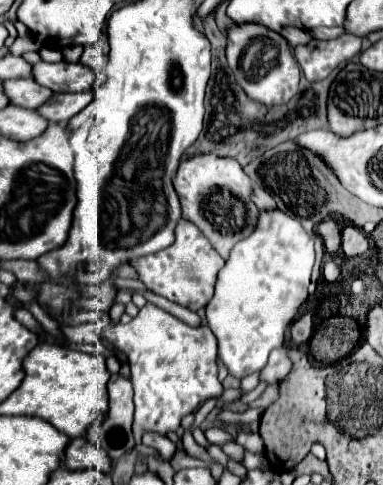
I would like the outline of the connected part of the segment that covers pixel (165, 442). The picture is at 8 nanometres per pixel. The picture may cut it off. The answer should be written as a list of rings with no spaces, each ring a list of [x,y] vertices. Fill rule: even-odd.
[[[145,433],[145,435],[143,435],[143,445],[153,447],[163,459],[169,459],[169,457],[173,455],[173,451],[175,451],[173,443],[171,443],[167,437],[163,437],[163,435],[153,435],[153,433]]]

